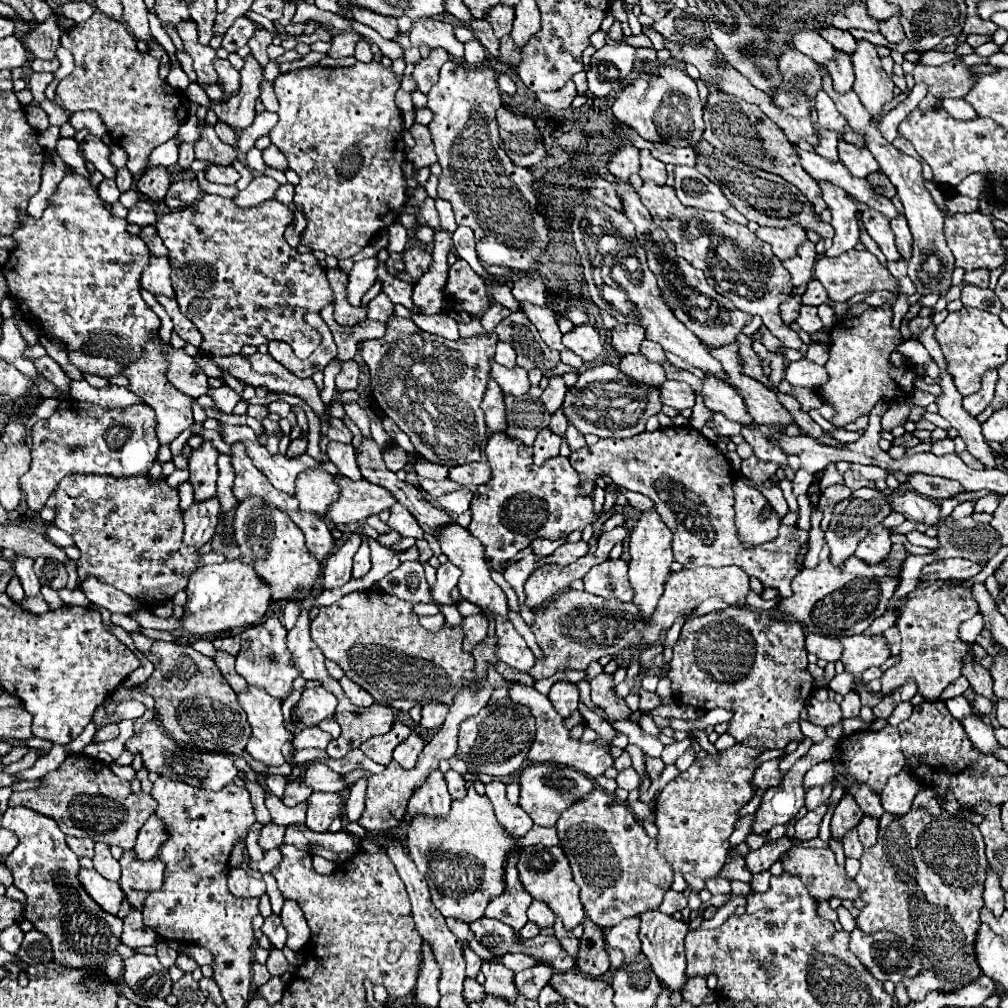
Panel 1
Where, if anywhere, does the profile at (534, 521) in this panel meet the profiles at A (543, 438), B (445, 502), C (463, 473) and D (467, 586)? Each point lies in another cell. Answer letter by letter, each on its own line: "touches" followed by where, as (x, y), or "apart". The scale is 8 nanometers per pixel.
A: touches (543, 462)
B: touches (471, 499)
C: touches (489, 476)
D: touches (480, 544)

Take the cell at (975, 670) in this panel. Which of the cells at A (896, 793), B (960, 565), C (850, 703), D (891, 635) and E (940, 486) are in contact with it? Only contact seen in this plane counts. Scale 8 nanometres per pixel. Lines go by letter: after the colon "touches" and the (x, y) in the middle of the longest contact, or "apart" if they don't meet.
A: apart
B: apart
C: apart
D: apart
E: apart

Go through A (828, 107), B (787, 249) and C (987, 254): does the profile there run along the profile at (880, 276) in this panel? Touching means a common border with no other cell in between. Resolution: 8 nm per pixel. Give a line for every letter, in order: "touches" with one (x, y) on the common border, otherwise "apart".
A: apart
B: apart
C: apart

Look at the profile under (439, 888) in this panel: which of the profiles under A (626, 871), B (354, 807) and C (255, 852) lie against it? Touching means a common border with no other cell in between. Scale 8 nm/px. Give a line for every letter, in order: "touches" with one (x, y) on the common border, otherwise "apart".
A: touches (557, 835)
B: apart
C: apart

